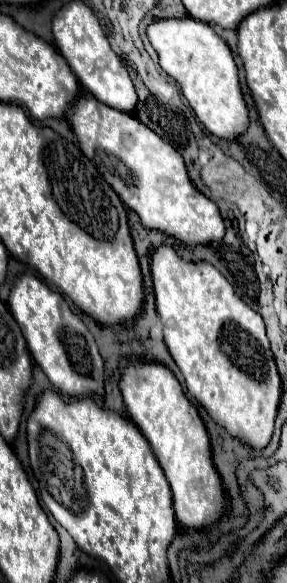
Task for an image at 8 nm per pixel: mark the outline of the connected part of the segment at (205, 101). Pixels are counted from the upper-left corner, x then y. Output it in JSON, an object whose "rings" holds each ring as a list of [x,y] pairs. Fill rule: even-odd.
{"rings":[[[193,17],[159,19],[147,27],[147,37],[159,55],[161,69],[177,81],[181,93],[209,133],[233,141],[247,131],[249,115],[239,85],[237,65],[229,45],[207,23]]]}

